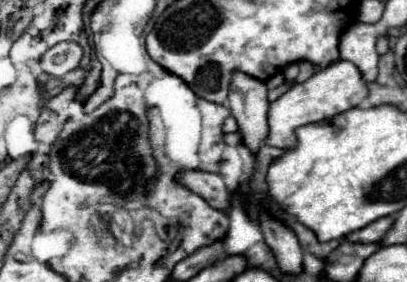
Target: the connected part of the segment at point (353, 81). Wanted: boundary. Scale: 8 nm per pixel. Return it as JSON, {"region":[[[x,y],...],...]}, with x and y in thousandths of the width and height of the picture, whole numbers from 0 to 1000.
{"region":[[[828,213],[808,241],[769,262],[749,298],[725,298],[686,355],[661,369],[661,518],[686,518],[690,532],[720,532],[730,518],[725,461],[764,433],[813,433],[823,411],[872,383],[902,348],[907,305],[887,248],[857,213]]]}

